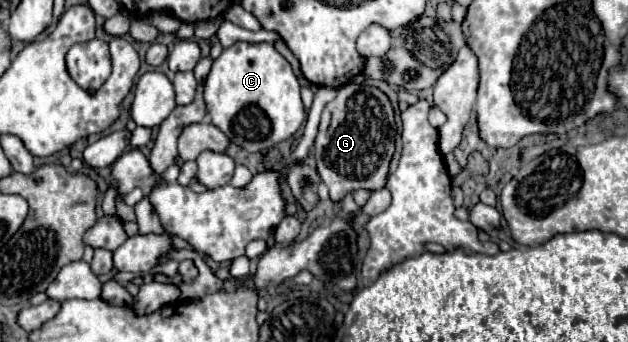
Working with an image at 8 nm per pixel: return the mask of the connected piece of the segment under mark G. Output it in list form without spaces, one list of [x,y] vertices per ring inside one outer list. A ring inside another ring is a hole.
[[[347,84],[339,88],[337,96],[323,110],[315,140],[317,170],[329,188],[329,198],[341,202],[345,194],[359,188],[369,192],[385,188],[389,162],[395,154],[395,136],[397,124],[393,106],[379,88],[369,84]]]

